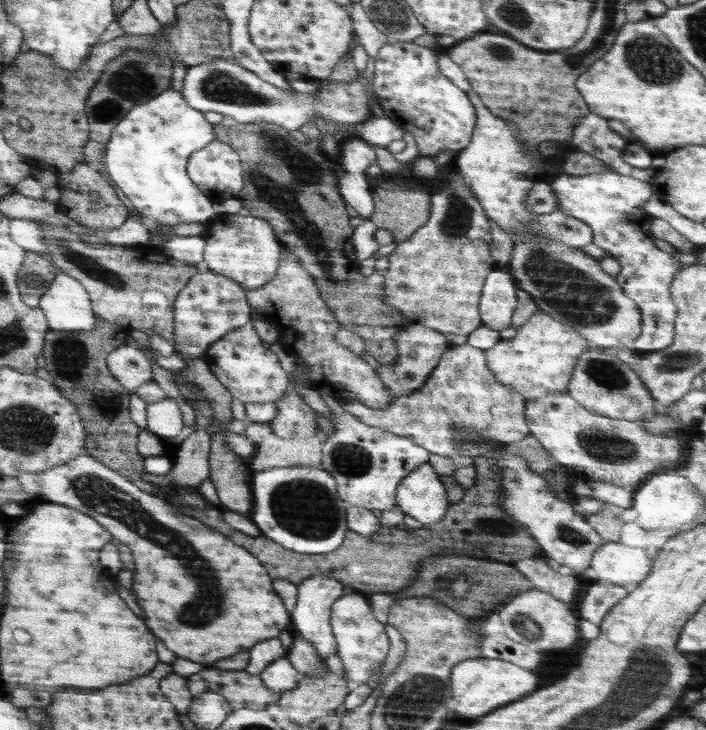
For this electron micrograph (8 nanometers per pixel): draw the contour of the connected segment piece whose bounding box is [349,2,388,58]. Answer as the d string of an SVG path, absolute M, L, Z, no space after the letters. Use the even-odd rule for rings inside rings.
M359 2L353 3L349 9L358 43L362 44L370 58L376 58L378 51L388 42L387 36L374 26Z

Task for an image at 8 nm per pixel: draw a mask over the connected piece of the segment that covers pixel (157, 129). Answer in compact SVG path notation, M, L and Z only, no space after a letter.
M171 88L160 92L142 104L133 106L118 121L112 137L106 142L105 164L112 180L122 190L122 194L132 203L138 213L142 213L148 220L162 222L170 226L200 222L210 224L216 220L216 214L206 195L198 189L188 176L186 166L188 158L213 141L213 124L204 118L200 110L188 106L180 90Z

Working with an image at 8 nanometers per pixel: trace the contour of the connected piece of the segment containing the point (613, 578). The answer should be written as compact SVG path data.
M604 541L590 559L581 576L591 581L608 581L630 589L644 581L650 570L650 560L642 548L626 548L614 541Z

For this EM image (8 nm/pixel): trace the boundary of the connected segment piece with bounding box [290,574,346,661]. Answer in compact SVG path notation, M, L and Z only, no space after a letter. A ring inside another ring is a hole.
M314 574L308 577L304 582L296 585L298 596L296 596L296 606L290 612L292 630L297 634L302 634L316 650L316 654L326 661L330 656L336 654L336 639L330 626L330 615L332 605L340 596L346 593L346 589L336 578L332 576L322 576L322 574Z

